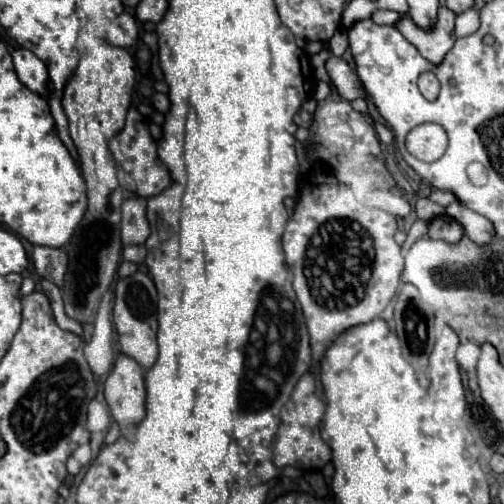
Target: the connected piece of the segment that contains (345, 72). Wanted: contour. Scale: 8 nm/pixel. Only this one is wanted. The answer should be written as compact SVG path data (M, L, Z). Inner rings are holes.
M329 57L325 67L327 67L327 73L329 73L335 89L339 91L339 95L343 99L347 99L347 101L353 101L357 97L367 99L367 91L361 85L357 73L341 57Z

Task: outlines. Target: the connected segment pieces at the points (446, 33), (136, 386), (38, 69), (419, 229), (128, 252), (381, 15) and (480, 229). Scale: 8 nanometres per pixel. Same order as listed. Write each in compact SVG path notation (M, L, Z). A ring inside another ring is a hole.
M439 7L437 13L437 23L433 29L421 29L417 27L407 15L403 15L395 27L401 31L401 35L413 43L417 47L417 51L429 59L433 65L441 63L441 59L445 57L445 53L453 47L455 43L455 33L453 33L453 25L455 25L455 13Z
M119 355L113 371L105 381L105 401L111 409L115 423L129 431L139 425L145 417L145 371L141 365L127 357Z
M17 49L13 53L13 63L19 75L19 81L27 89L33 89L33 93L41 93L41 97L47 99L49 97L47 65L39 57L35 57L29 49Z
M417 219L413 225L411 225L411 229L409 229L409 233L407 233L407 241L405 241L405 249L409 249L421 235L427 235L427 229L429 229L429 223L427 221L423 221L423 219Z
M143 245L126 246L122 250L123 259L136 264L143 263L145 260L146 254L147 254L147 250Z
M375 11L373 15L371 15L371 19L375 21L375 23L379 23L379 25L391 25L391 23L395 23L397 19L399 19L401 15L397 15L397 13L389 13L389 11Z
M453 201L445 211L447 211L447 215L449 215L451 219L455 219L455 221L463 227L463 231L467 233L467 237L469 237L473 243L485 245L485 243L489 243L489 241L493 239L495 233L493 233L491 221L487 221L485 217L473 213L473 211L467 209L465 205L461 205L459 201Z

